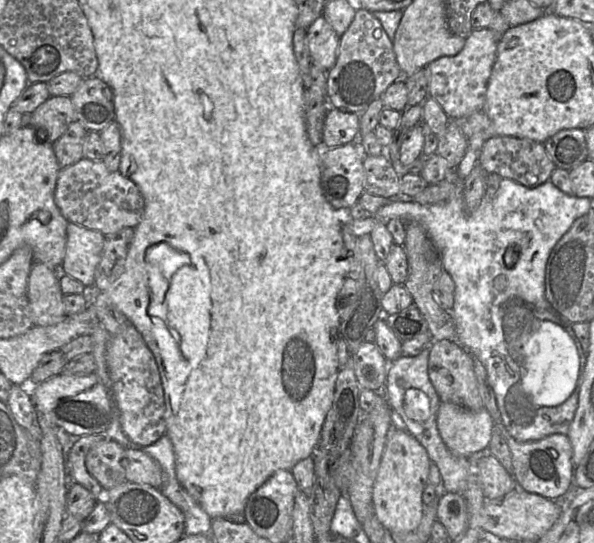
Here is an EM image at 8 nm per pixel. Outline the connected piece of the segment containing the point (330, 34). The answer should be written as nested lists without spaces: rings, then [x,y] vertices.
[[[324,16],[316,19],[307,30],[308,47],[314,65],[328,72],[336,63],[340,36],[336,34]]]

